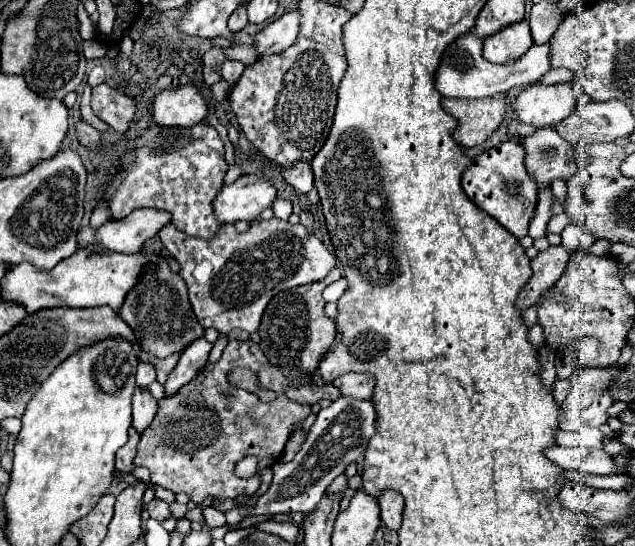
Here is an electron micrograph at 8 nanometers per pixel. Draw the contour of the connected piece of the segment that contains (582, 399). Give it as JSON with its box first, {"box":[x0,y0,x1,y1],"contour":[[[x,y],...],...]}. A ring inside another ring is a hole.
{"box":[558,369,618,431],"contour":[[[580,369],[570,377],[570,393],[562,403],[558,419],[562,431],[576,431],[580,427],[600,427],[606,423],[606,409],[614,403],[604,387],[618,375],[618,369]]]}

